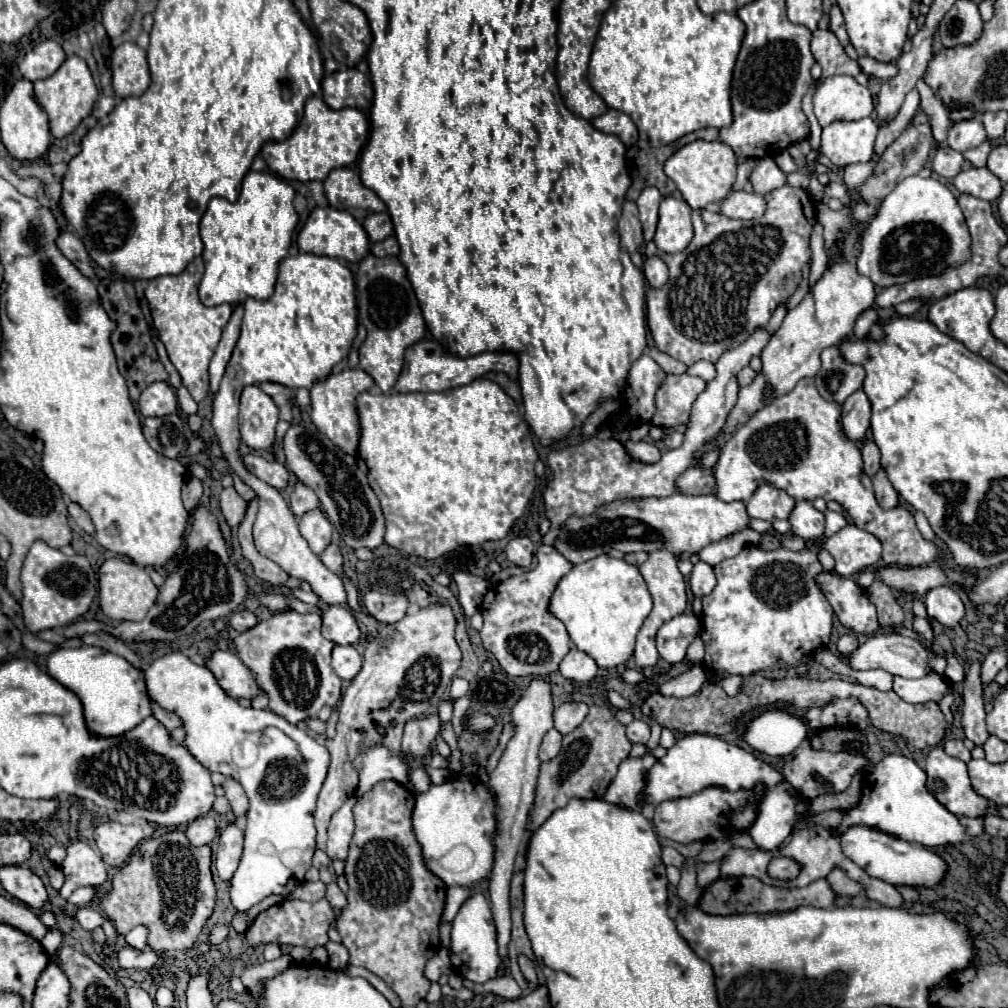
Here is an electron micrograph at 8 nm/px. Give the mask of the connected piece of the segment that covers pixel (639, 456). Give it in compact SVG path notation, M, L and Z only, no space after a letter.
M626 442L626 450L632 454L632 458L646 464L654 464L660 460L660 450L648 442Z

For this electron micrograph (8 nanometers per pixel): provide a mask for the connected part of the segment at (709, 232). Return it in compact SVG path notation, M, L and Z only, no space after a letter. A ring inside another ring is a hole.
M788 184L782 186L782 188L778 188L778 190L774 190L774 192L770 192L770 194L766 196L768 208L766 208L764 216L760 216L760 218L756 218L756 220L734 220L734 218L728 218L728 216L724 216L724 214L720 214L720 212L710 212L710 210L704 210L704 208L702 208L702 210L692 210L694 238L692 238L690 246L688 246L684 252L680 252L680 254L660 254L662 260L668 264L668 270L670 270L668 284L662 286L660 290L648 290L648 292L646 292L648 330L650 330L650 334L652 334L654 344L656 344L658 350L662 350L662 352L670 354L672 358L684 362L686 366L692 366L692 364L698 362L698 360L708 360L708 362L714 364L730 346L738 346L738 344L744 342L756 328L764 328L764 326L768 324L768 320L770 320L772 312L776 310L776 306L778 306L778 304L784 304L784 302L794 294L794 290L800 286L800 282L802 282L802 268L812 262L812 250L810 250L808 242L810 242L810 232L812 232L812 226L814 226L814 218L810 218L810 214L812 214L814 210L812 210L812 208L806 208L808 198L804 200L800 194L802 194L802 192L798 192L796 188L792 188L792 186L788 186Z

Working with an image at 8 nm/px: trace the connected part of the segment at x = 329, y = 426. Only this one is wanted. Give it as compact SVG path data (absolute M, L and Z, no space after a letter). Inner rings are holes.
M354 368L354 370L342 370L340 374L330 376L326 382L314 384L314 388L310 390L314 426L350 456L356 456L358 442L360 442L360 418L356 410L356 398L360 392L368 390L372 384L374 380L364 370Z

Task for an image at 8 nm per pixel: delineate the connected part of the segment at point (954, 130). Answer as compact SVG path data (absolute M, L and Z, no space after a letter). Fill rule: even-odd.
M976 118L954 122L950 132L948 132L948 146L958 150L958 152L976 148L984 140L986 140L986 130L984 130L982 122L976 120Z

